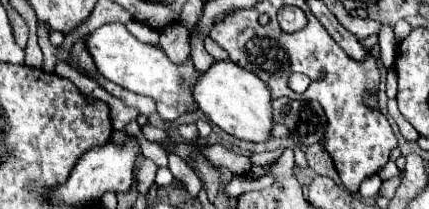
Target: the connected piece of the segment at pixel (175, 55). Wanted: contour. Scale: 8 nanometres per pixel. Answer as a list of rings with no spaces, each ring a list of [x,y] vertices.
[[[174,23],[161,31],[160,44],[166,55],[176,64],[184,64],[190,56],[189,31]]]

